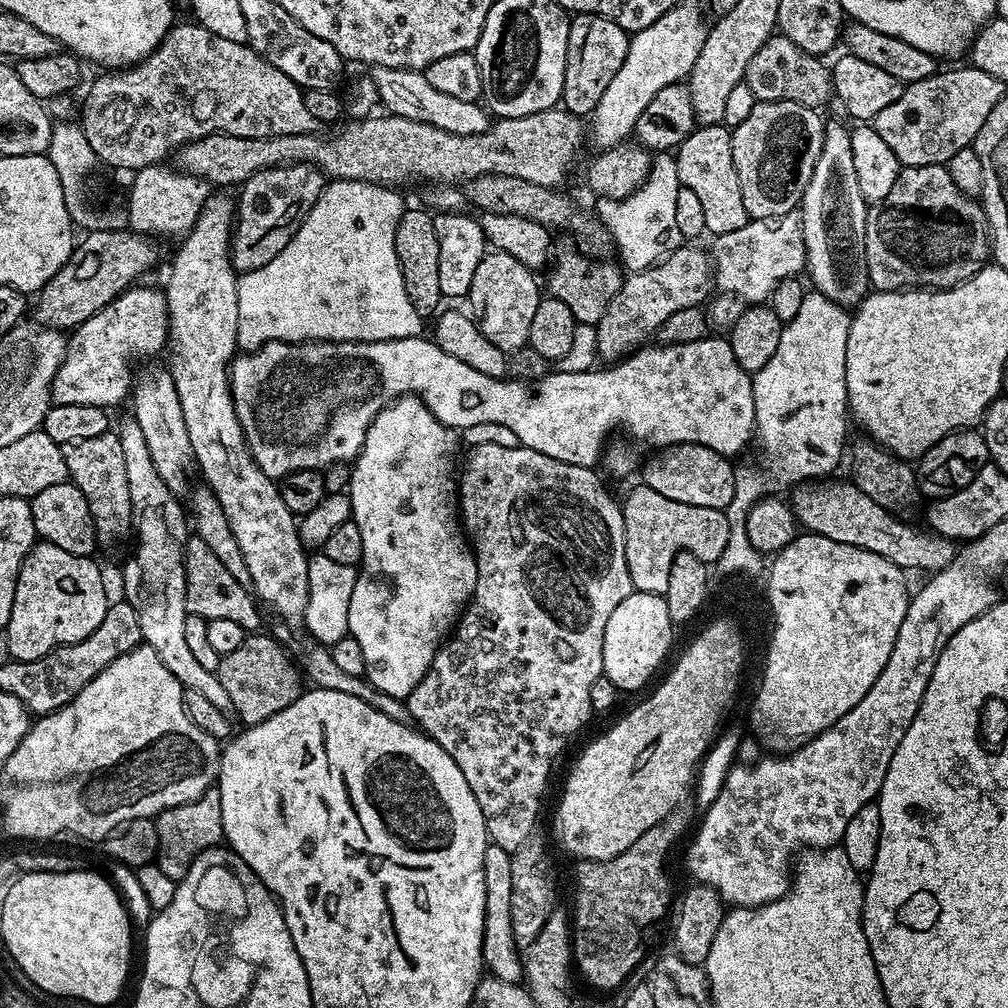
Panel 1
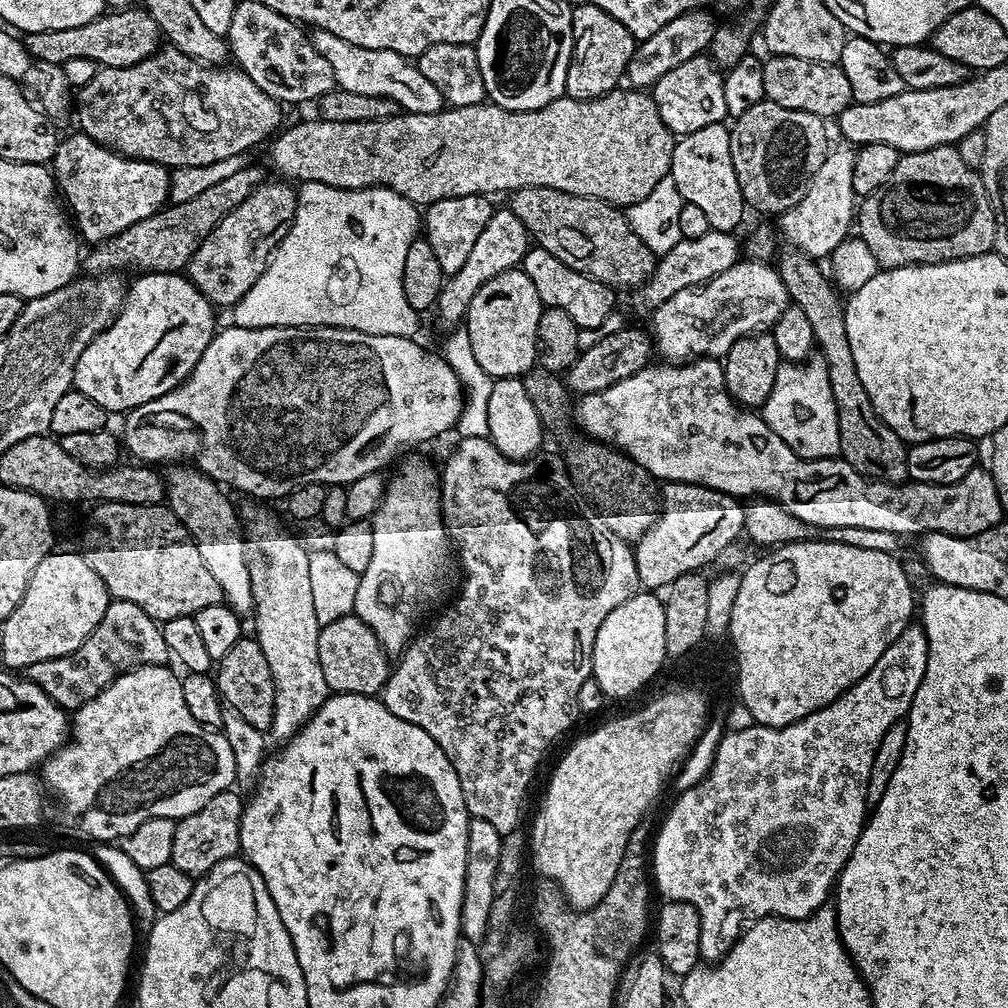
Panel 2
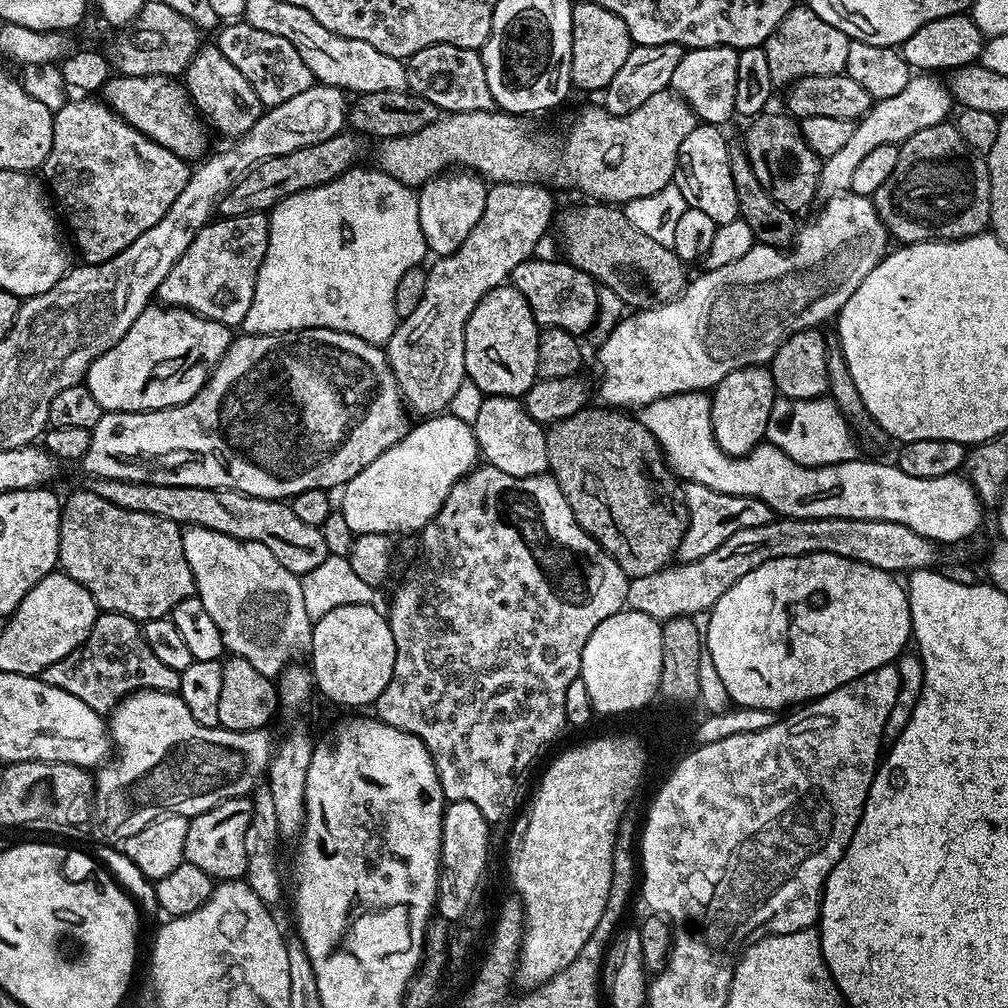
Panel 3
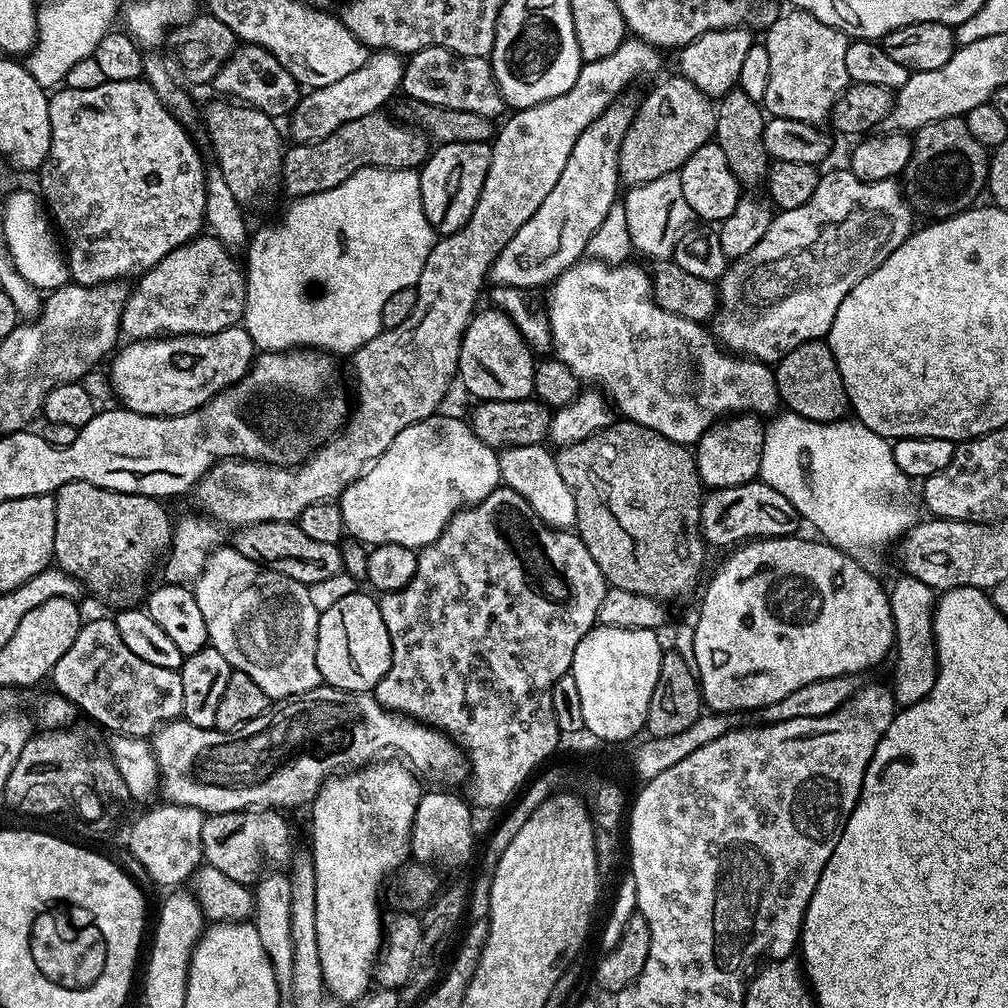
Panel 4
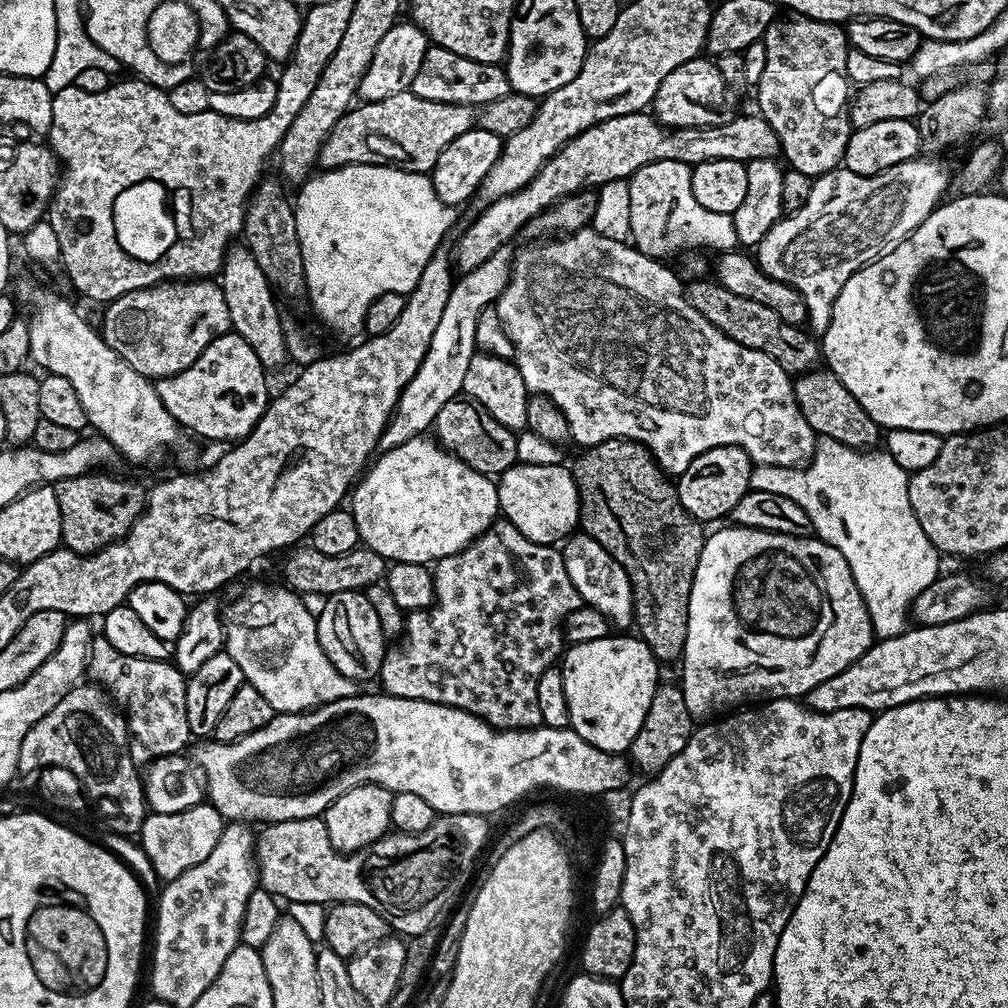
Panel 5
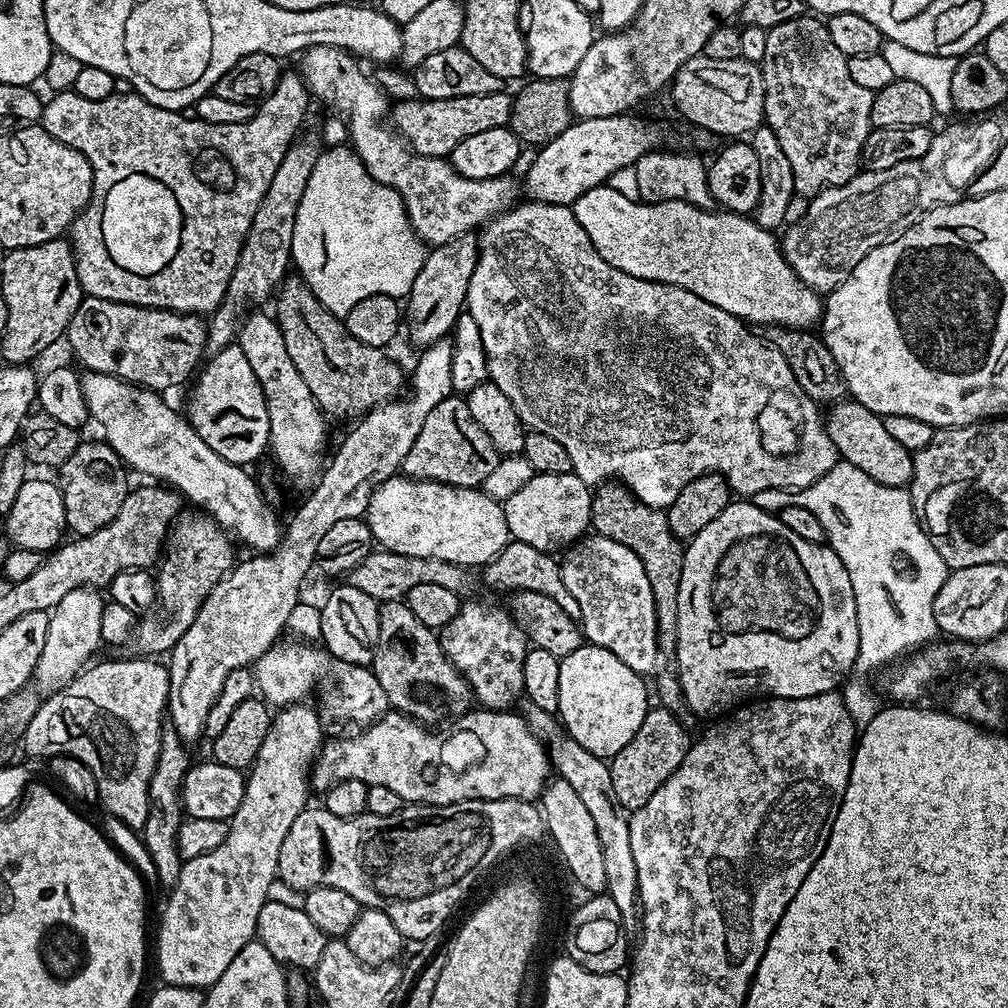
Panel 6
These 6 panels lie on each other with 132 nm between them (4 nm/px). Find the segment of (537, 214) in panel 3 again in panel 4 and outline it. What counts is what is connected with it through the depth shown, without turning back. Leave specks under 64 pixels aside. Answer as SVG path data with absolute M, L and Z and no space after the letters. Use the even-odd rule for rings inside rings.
M625 38L612 54L606 54L606 58L598 58L597 60L581 63L578 78L574 82L574 86L570 86L570 90L566 90L566 94L558 94L558 98L550 98L538 106L530 106L529 108L513 111L511 113L512 117L509 115L503 121L505 124L501 128L499 125L498 131L491 141L492 157L490 158L490 170L486 174L486 182L482 186L482 194L478 194L478 202L474 206L474 214L470 214L470 222L466 222L466 226L462 226L462 230L458 230L449 236L440 236L433 243L430 254L426 258L426 266L422 266L422 274L418 278L418 282L414 285L416 289L416 305L410 314L410 318L406 318L406 322L402 322L402 326L398 326L397 328L384 328L373 340L366 342L366 346L359 348L351 357L352 368L356 371L356 400L360 405L357 408L355 405L354 411L349 415L343 429L337 432L328 443L322 444L319 448L315 449L303 464L281 466L278 464L264 464L260 460L235 459L218 461L197 482L194 489L194 497L196 496L197 502L200 503L201 510L208 512L210 519L217 520L220 524L229 524L232 530L239 530L245 528L247 524L257 524L258 522L274 522L275 520L299 521L302 510L306 510L306 506L314 506L314 502L322 502L323 500L335 501L381 456L386 450L386 446L390 446L390 442L394 442L394 438L398 438L398 434L402 434L402 430L406 430L406 426L416 424L419 420L425 420L425 418L433 415L439 409L436 407L443 402L444 395L447 394L452 380L454 384L454 381L457 379L460 370L460 340L463 338L464 332L468 329L468 323L472 321L472 317L477 311L478 305L476 305L476 299L479 298L480 291L484 288L484 280L486 284L486 281L489 279L492 271L492 263L498 258L502 246L506 246L506 242L510 242L510 238L514 238L514 234L518 234L518 229L536 213L538 206L542 206L542 201L546 199L546 194L550 194L550 190L554 190L554 182L558 182L558 174L562 174L562 170L566 166L566 158L570 158L570 150L574 150L574 142L578 142L578 134L582 134L582 130L586 130L586 126L590 126L590 122L594 122L594 118L598 118L598 114L602 114L606 110L606 106L610 106L612 101L617 99L627 89L624 88L627 84L632 84L635 80L642 79L643 76L654 75L660 68L660 56L662 56L661 49L656 48L655 45L648 44L645 40L639 38Z

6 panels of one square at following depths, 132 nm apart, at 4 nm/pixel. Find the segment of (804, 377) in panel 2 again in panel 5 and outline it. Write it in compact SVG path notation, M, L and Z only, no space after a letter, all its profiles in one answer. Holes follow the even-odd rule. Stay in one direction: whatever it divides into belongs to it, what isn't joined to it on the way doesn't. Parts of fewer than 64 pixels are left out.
M825 439L817 443L812 459L801 467L757 464L750 474L751 491L798 502L810 518L813 533L846 558L866 602L872 631L881 640L905 632L912 603L942 572L941 553L926 538L926 530L910 506L909 475L887 451L857 450Z

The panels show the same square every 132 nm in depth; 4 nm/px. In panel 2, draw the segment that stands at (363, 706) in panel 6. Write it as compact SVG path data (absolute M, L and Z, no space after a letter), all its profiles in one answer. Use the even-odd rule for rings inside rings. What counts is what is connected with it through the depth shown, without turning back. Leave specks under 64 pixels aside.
M172 466L167 469L166 472L166 503L169 508L171 508L172 512L176 515L176 517L183 522L186 526L186 530L192 536L192 539L196 542L197 548L200 554L202 554L202 559L205 563L207 570L210 570L211 574L214 574L216 581L222 588L222 594L224 595L224 600L226 601L229 608L232 608L233 611L237 613L241 618L247 617L253 611L254 605L252 603L252 574L253 569L250 567L250 560L248 564L248 552L249 549L246 547L246 536L245 533L242 531L242 520L241 517L238 515L238 508L236 512L236 508L234 505L228 501L229 493L225 491L221 485L217 484L216 481L209 478L209 476L201 472L199 468L195 466Z

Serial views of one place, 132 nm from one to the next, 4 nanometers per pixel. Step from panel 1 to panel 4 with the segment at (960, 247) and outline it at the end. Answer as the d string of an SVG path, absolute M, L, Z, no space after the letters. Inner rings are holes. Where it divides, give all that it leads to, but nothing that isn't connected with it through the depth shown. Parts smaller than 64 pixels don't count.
M962 116L954 118L942 118L938 122L930 122L922 126L912 136L912 153L910 162L906 162L902 173L902 187L908 205L912 207L913 213L920 212L924 218L933 221L945 220L948 216L956 216L967 208L973 207L976 200L985 191L988 183L988 166L990 163L989 153L978 142L974 142L974 134L966 130L966 122Z

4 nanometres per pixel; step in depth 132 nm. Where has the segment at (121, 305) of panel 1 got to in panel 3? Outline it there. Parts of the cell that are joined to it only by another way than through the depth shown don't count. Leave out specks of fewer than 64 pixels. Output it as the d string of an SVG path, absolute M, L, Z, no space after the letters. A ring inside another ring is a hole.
M149 306L134 318L134 326L126 330L119 342L110 346L106 354L94 358L88 367L86 386L104 412L153 412L173 408L190 402L190 398L202 390L208 375L216 369L216 363L226 354L233 339L234 332L229 325L202 318L187 308Z

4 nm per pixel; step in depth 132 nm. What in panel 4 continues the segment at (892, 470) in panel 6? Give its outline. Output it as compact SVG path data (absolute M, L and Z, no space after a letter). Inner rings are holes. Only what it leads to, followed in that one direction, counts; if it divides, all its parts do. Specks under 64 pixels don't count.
M808 340L802 346L790 350L790 354L775 361L774 371L780 404L787 411L802 418L810 418L814 422L834 422L849 411L850 405L842 374L834 362L830 346L824 340Z

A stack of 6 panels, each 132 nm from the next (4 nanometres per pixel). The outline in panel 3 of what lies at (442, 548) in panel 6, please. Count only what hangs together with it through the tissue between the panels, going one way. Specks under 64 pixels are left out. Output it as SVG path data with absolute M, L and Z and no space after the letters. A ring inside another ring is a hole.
M433 414L407 429L397 444L391 444L370 466L366 466L354 478L343 485L338 496L338 510L346 518L354 534L397 534L396 532L419 533L427 524L431 524L438 514L442 502L450 490L477 467L478 447L473 425L460 421L449 414Z

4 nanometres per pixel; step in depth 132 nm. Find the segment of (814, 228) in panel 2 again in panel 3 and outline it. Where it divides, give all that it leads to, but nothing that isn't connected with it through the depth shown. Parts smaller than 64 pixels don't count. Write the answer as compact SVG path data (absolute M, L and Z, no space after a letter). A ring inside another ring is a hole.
M913 74L899 94L893 94L891 98L885 100L875 101L863 120L856 124L854 134L850 134L842 150L830 154L821 163L819 195L827 198L849 191L854 182L854 170L862 162L862 158L870 154L870 150L883 144L899 146L906 138L918 134L918 130L926 130L926 126L938 126L945 123L953 111L954 101L947 83L940 79L941 77L936 74Z

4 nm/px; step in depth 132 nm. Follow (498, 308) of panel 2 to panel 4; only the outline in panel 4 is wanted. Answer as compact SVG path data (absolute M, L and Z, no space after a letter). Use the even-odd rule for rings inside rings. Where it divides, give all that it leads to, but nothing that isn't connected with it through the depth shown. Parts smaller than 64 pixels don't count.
M491 306L485 308L485 312L480 310L473 315L460 340L459 383L464 383L465 390L480 402L529 399L536 373L534 353L506 313Z

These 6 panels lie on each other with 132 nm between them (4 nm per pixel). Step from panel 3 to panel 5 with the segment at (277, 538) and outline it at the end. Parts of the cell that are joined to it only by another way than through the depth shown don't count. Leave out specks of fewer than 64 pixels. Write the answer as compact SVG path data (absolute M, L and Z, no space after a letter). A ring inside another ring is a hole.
M296 546L287 553L283 583L297 593L306 592L330 597L339 591L364 592L371 584L379 584L386 576L386 561L382 554L363 546L350 554L321 554L311 546ZM289 555L289 556L288 556Z

